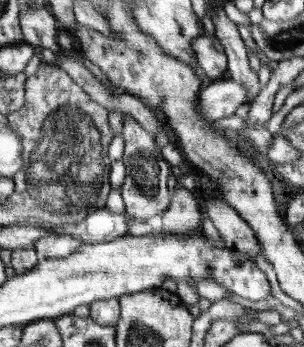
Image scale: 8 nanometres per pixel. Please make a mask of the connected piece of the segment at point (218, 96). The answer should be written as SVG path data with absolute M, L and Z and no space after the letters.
M228 77L212 81L199 94L198 112L211 123L235 114L241 104L248 102L246 88Z

